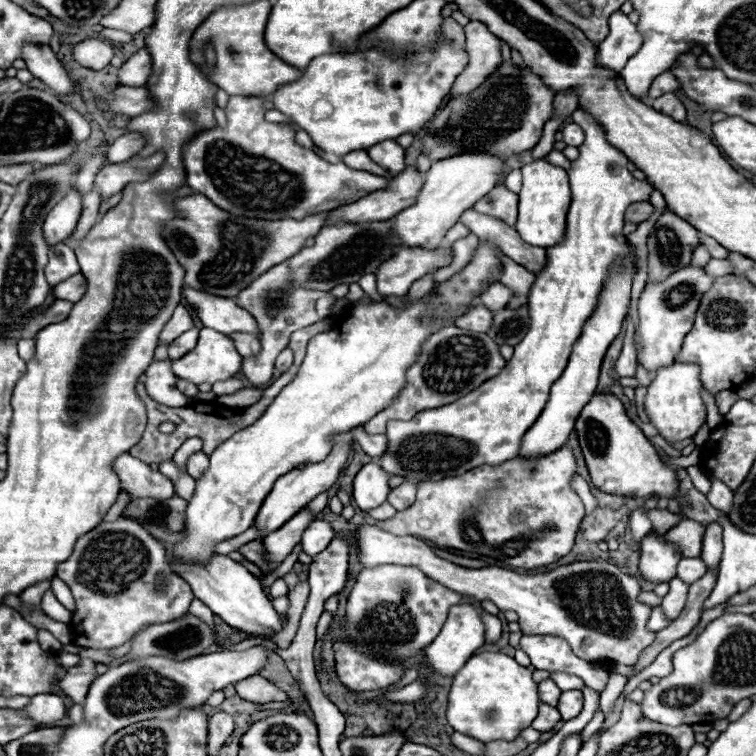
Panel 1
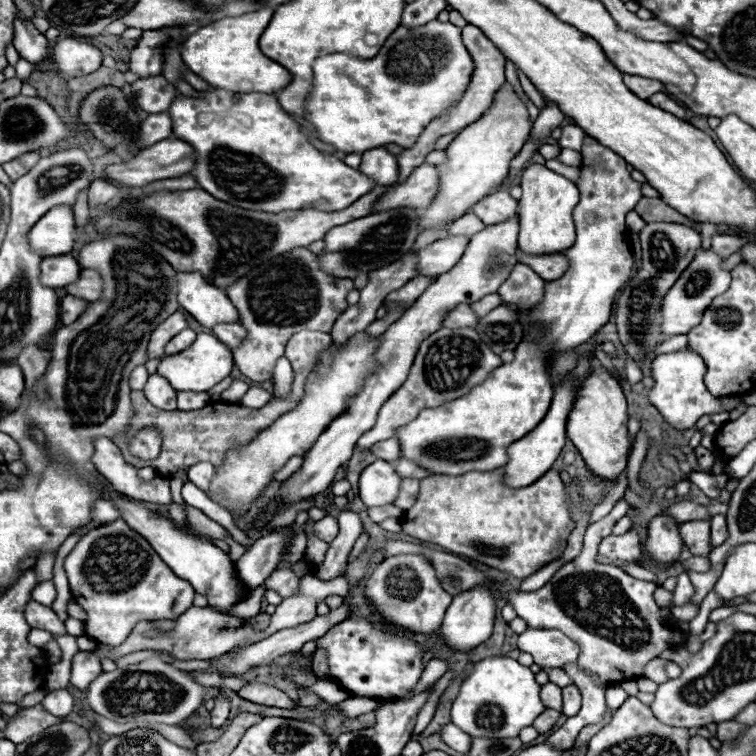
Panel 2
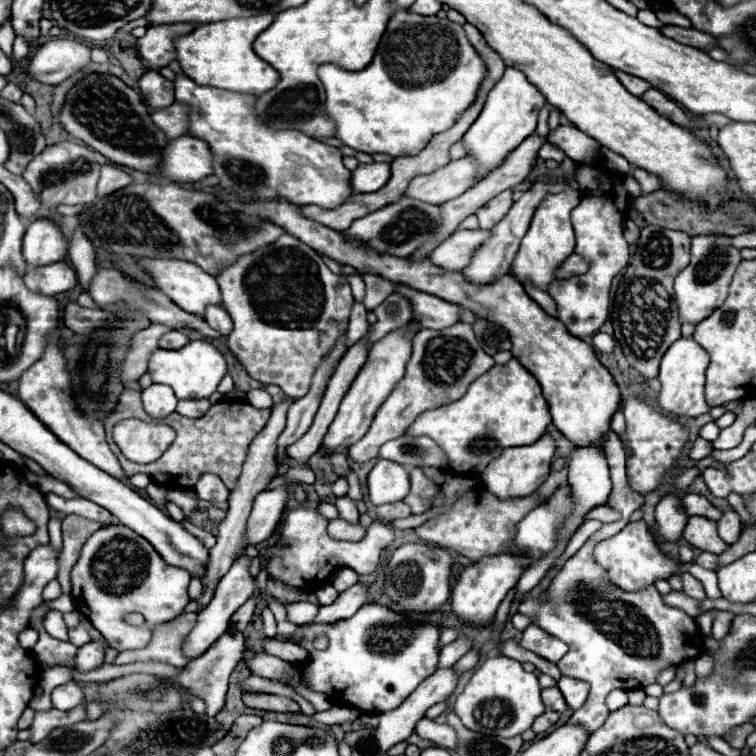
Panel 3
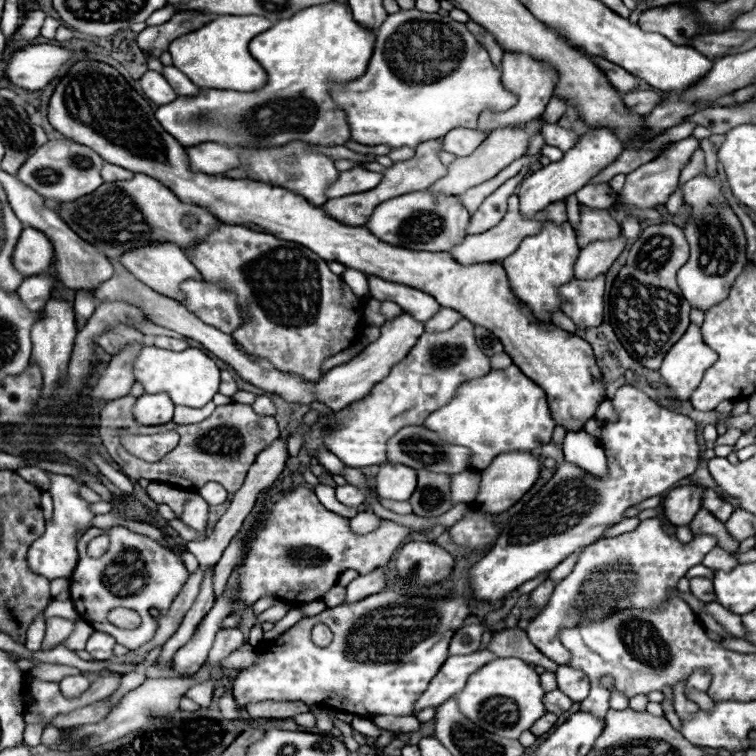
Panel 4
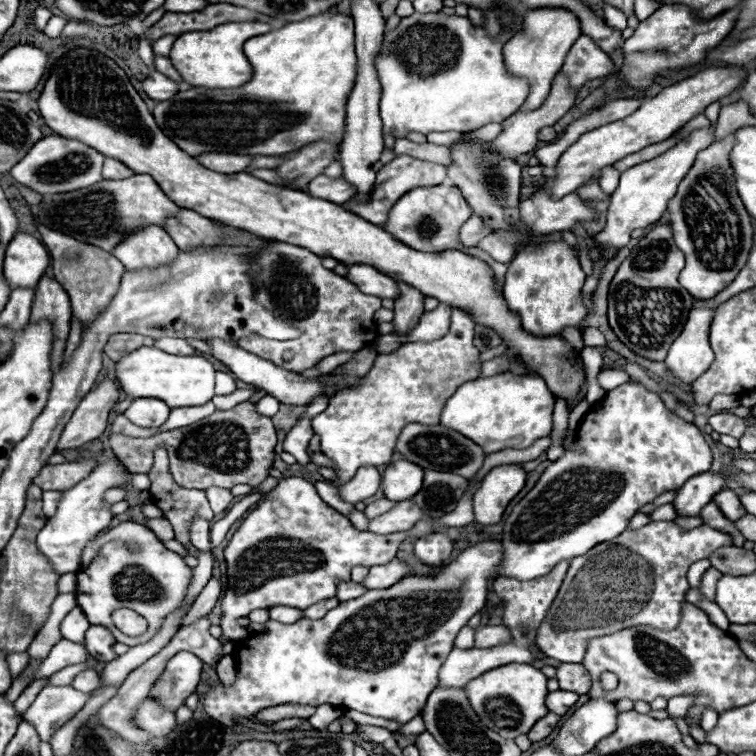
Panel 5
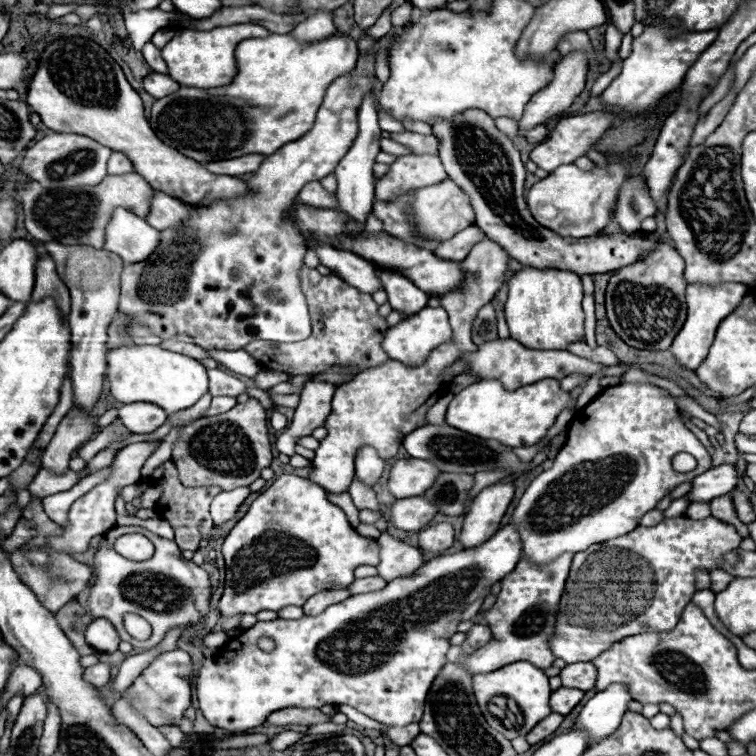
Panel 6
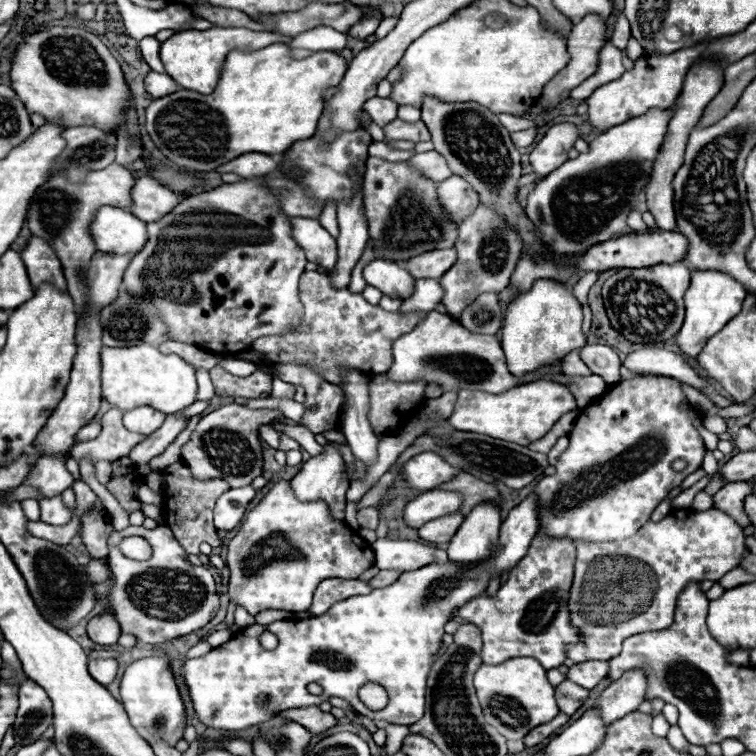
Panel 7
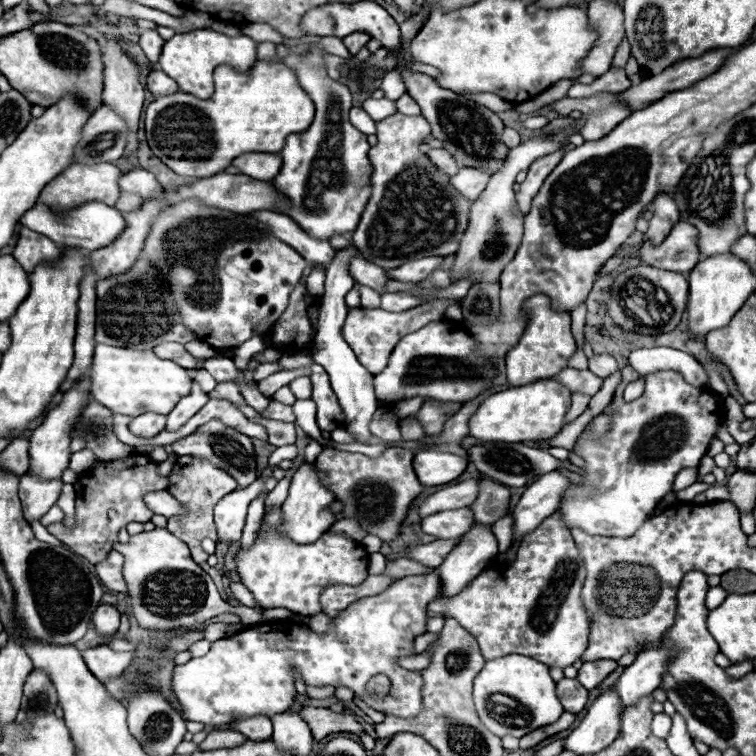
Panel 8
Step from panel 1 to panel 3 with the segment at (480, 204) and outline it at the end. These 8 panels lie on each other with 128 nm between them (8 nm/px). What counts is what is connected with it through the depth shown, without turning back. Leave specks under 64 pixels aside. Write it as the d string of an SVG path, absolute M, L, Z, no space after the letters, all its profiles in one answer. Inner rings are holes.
M512 188L500 192L500 196L494 196L488 204L484 204L484 206L476 212L482 230L490 230L492 226L496 226L496 224L508 214L508 210L510 210L512 204L514 204L512 192L514 192Z

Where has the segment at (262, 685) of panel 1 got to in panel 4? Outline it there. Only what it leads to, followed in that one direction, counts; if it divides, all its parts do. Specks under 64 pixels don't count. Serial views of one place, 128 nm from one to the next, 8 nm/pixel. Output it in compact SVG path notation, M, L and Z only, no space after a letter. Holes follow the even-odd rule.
M258 702L258 704L248 704L246 706L248 714L252 718L292 718L296 714L310 712L310 706L304 702Z

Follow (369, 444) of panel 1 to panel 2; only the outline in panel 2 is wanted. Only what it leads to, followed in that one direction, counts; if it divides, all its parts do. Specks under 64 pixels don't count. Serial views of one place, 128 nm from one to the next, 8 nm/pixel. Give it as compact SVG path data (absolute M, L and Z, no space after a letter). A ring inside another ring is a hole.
M390 438L390 440L382 440L378 444L372 446L370 450L372 454L376 454L380 460L400 460L400 442L396 438Z

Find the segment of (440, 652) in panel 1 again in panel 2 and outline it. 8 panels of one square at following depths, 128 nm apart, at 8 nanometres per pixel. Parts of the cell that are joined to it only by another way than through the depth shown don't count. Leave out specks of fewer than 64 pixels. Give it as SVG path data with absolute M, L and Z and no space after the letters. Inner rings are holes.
M476 586L470 588L468 592L460 592L454 596L452 604L446 610L446 618L442 624L444 642L452 648L452 652L468 652L492 636L494 618L496 618L496 598L492 586Z

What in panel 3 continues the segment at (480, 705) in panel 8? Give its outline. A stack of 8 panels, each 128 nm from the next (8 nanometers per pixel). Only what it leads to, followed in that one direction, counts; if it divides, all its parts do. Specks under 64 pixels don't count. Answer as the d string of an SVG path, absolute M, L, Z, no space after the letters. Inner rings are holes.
M496 656L496 658L486 658L486 662L482 666L476 668L476 672L472 674L470 682L466 684L464 692L456 698L454 702L454 712L460 716L462 724L470 730L476 730L476 732L482 732L480 724L476 722L474 718L474 710L482 704L482 702L488 702L488 700L494 700L494 698L500 698L500 700L506 700L510 706L512 706L512 720L508 722L508 726L502 730L502 736L504 738L512 738L512 736L518 736L522 734L524 730L528 730L532 726L532 720L536 720L536 716L540 716L540 712L544 712L544 704L540 700L540 684L538 684L538 678L534 672L526 672L522 668L520 662L512 660L512 658L506 658L506 656Z

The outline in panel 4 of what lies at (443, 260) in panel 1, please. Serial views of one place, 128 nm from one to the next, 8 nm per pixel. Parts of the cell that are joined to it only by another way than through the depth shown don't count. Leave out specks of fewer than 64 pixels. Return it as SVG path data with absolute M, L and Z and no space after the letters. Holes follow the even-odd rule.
M512 195L508 200L508 212L506 216L502 218L500 224L496 224L494 228L482 232L482 234L472 234L472 236L466 236L464 242L460 246L456 246L454 250L450 250L452 256L456 256L456 260L460 264L476 264L476 262L502 262L504 258L508 258L518 246L520 246L520 240L524 240L524 236L532 236L532 232L540 232L540 224L544 224L544 220L556 220L558 224L564 224L568 220L566 216L566 202L560 200L560 202L554 202L550 206L546 206L544 210L536 212L534 216L524 216L520 212L519 198L516 195Z

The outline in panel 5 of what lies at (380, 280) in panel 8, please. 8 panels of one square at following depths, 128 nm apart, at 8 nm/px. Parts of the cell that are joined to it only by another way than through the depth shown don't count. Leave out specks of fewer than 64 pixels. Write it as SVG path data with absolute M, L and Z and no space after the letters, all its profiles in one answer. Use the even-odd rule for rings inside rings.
M396 282L398 284L398 292L400 296L394 300L394 332L396 334L406 334L408 330L412 330L420 316L424 314L424 294L418 292L416 288L404 284L404 282Z

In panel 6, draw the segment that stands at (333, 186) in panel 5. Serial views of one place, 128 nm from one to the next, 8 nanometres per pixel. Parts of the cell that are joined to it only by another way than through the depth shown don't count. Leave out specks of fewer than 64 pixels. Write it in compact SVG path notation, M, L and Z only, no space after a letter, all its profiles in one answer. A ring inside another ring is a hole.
M308 182L298 198L296 198L298 204L304 204L304 206L310 206L310 208L336 208L336 196L330 196L320 182Z

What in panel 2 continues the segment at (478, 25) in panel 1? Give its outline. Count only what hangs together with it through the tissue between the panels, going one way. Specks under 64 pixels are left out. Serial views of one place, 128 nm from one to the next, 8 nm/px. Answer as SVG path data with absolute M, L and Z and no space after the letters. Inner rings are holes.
M466 24L466 26L462 28L462 38L464 38L464 44L466 44L466 48L468 48L468 52L470 52L470 56L472 56L472 60L474 60L474 66L476 66L476 68L474 68L474 74L472 74L472 80L470 80L470 84L468 84L464 96L458 100L458 104L452 106L452 108L450 108L444 116L440 116L438 120L434 120L432 124L428 124L426 130L422 132L422 136L418 138L418 142L416 142L412 148L408 148L408 150L404 150L402 154L398 154L400 176L398 176L398 182L396 182L396 184L402 184L402 182L412 174L412 168L418 168L420 164L424 164L426 156L428 156L430 152L434 152L432 144L436 144L436 140L438 140L440 136L446 136L448 132L460 132L460 130L466 128L468 124L476 122L476 120L488 110L494 92L506 82L506 80L504 80L504 64L506 64L506 58L504 58L502 52L482 34L482 30L476 28L476 26L472 26L472 24Z

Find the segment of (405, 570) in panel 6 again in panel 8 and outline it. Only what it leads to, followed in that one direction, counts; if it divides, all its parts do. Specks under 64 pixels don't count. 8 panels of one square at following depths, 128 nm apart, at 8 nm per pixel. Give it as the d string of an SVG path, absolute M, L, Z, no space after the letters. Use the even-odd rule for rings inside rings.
M454 538L454 540L436 540L436 542L430 542L430 544L416 546L416 548L412 548L406 554L406 558L418 560L420 564L430 566L430 568L438 568L442 564L442 560L448 556L448 552L458 544L458 540L460 538Z

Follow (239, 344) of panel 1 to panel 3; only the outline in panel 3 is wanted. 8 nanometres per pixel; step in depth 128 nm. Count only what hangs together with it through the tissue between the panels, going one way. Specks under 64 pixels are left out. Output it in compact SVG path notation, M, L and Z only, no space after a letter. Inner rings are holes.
M210 306L210 308L206 308L204 320L214 330L218 330L222 336L228 336L232 332L232 318L228 316L228 312L226 312L224 306Z

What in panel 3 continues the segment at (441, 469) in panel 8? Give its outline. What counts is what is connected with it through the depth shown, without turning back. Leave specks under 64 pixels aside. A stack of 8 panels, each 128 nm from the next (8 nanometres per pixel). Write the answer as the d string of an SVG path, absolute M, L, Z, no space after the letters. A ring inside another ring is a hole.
M380 460L370 476L368 476L368 494L370 500L380 506L380 504L390 504L390 502L400 502L408 494L410 472L406 466L400 466L390 460Z

